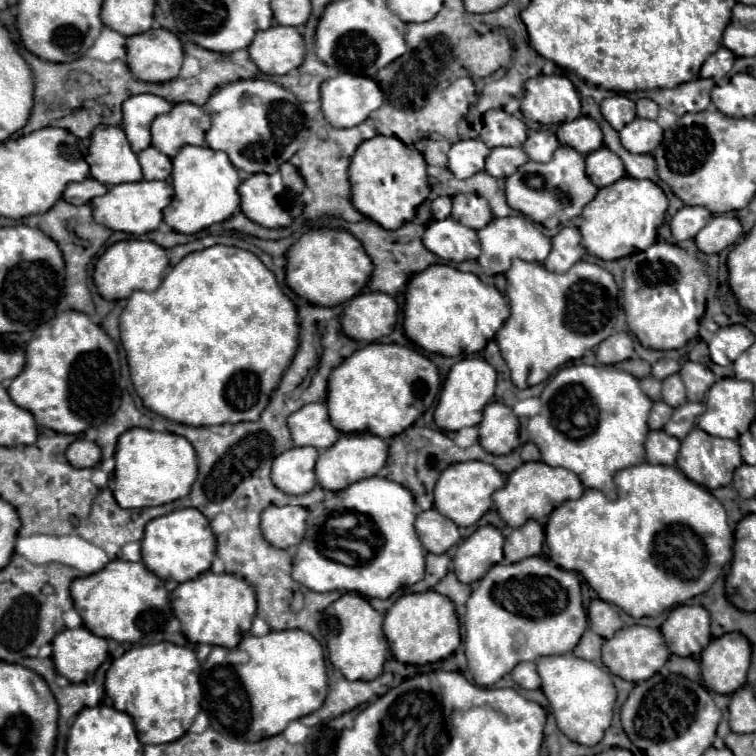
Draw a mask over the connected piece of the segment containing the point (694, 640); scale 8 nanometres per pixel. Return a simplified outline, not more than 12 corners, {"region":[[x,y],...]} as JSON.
{"region":[[676,606],[660,626],[672,654],[698,658],[710,614]]}

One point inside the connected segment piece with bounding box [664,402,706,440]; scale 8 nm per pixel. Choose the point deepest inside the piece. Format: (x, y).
(682, 421)

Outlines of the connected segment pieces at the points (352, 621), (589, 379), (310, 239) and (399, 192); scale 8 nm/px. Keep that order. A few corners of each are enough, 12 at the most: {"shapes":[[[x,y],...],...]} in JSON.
{"shapes":[[[358,594],[324,610],[330,662],[348,680],[382,674],[382,616]],[[616,366],[558,370],[530,418],[542,462],[616,498],[650,398]],[[306,232],[286,284],[316,306],[358,294],[372,262],[348,232]],[[394,136],[352,156],[354,208],[388,230],[430,196],[424,156]]]}

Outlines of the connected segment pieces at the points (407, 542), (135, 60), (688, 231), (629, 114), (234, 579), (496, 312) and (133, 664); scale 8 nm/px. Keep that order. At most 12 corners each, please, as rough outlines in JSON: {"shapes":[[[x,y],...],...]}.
{"shapes":[[[372,476],[308,518],[292,578],[390,598],[424,578],[412,494]],[[166,28],[126,38],[142,82],[174,80],[182,42]],[[682,206],[672,236],[690,240],[710,222],[704,206]],[[622,94],[602,100],[602,116],[622,130],[636,118],[634,102]],[[204,572],[170,594],[192,644],[236,648],[256,616],[244,578]],[[446,264],[414,274],[404,330],[442,356],[480,352],[506,298]],[[136,646],[106,694],[142,744],[178,740],[200,712],[188,646]]]}

